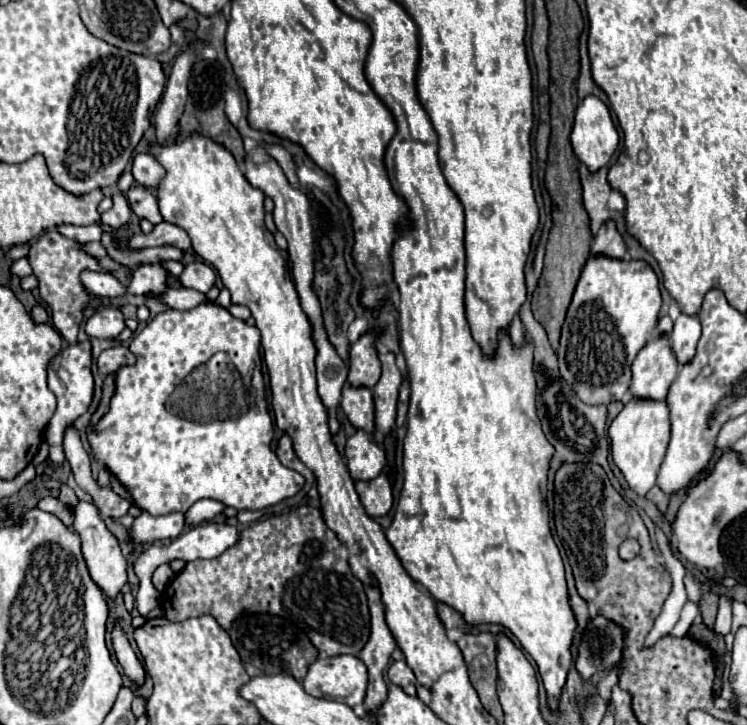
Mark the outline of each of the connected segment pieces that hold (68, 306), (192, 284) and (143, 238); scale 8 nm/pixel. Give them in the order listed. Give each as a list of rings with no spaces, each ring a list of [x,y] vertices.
[[[49,229],[43,235],[39,235],[37,239],[31,243],[27,259],[29,259],[31,267],[33,267],[33,275],[39,281],[41,299],[51,307],[53,327],[69,343],[75,343],[79,327],[81,327],[81,321],[83,321],[83,311],[95,299],[93,295],[87,295],[87,291],[83,291],[83,283],[79,283],[79,271],[85,271],[85,269],[89,269],[89,271],[105,271],[105,269],[101,267],[101,263],[93,255],[89,255],[85,251],[83,243],[65,237],[57,229]]]
[[[193,261],[185,265],[183,273],[179,275],[179,281],[183,287],[195,289],[199,293],[207,293],[215,283],[215,271],[203,261]]]
[[[159,223],[155,225],[155,229],[149,235],[139,233],[137,237],[139,247],[177,247],[181,251],[189,251],[191,249],[191,241],[187,237],[187,233],[171,223]]]

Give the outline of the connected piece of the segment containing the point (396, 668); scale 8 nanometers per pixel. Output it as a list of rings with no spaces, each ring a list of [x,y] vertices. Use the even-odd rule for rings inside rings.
[[[403,659],[391,663],[387,677],[391,679],[391,683],[399,685],[407,695],[415,695],[415,673],[411,671],[411,667]]]

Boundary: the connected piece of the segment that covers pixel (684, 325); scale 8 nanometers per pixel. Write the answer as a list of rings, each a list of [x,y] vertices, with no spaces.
[[[681,313],[679,319],[675,321],[675,327],[673,327],[671,335],[669,335],[671,347],[673,347],[679,363],[687,363],[695,355],[699,335],[701,335],[699,319],[695,315]]]

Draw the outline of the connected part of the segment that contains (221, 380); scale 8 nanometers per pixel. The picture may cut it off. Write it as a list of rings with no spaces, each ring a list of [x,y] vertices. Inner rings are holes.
[[[207,301],[207,303],[197,305],[195,309],[189,309],[189,311],[173,311],[171,309],[171,311],[159,313],[137,337],[133,337],[129,349],[131,349],[131,353],[135,353],[137,363],[133,367],[121,367],[115,373],[115,393],[111,397],[111,407],[99,419],[97,425],[87,427],[87,439],[91,443],[95,461],[105,465],[121,481],[121,485],[133,497],[135,507],[139,507],[141,511],[147,511],[147,513],[157,517],[157,515],[169,515],[171,511],[183,511],[185,513],[199,499],[215,499],[215,501],[221,501],[225,507],[233,507],[237,511],[239,509],[255,511],[255,509],[271,507],[271,505],[275,505],[275,503],[279,503],[287,497],[293,497],[303,487],[303,483],[305,483],[303,475],[299,475],[297,471],[287,469],[285,465],[281,465],[277,455],[271,451],[273,421],[271,421],[267,399],[265,399],[265,381],[263,381],[263,373],[261,373],[261,333],[259,333],[257,327],[251,327],[245,321],[235,319],[227,309]],[[241,373],[251,375],[251,381],[241,377]]]

